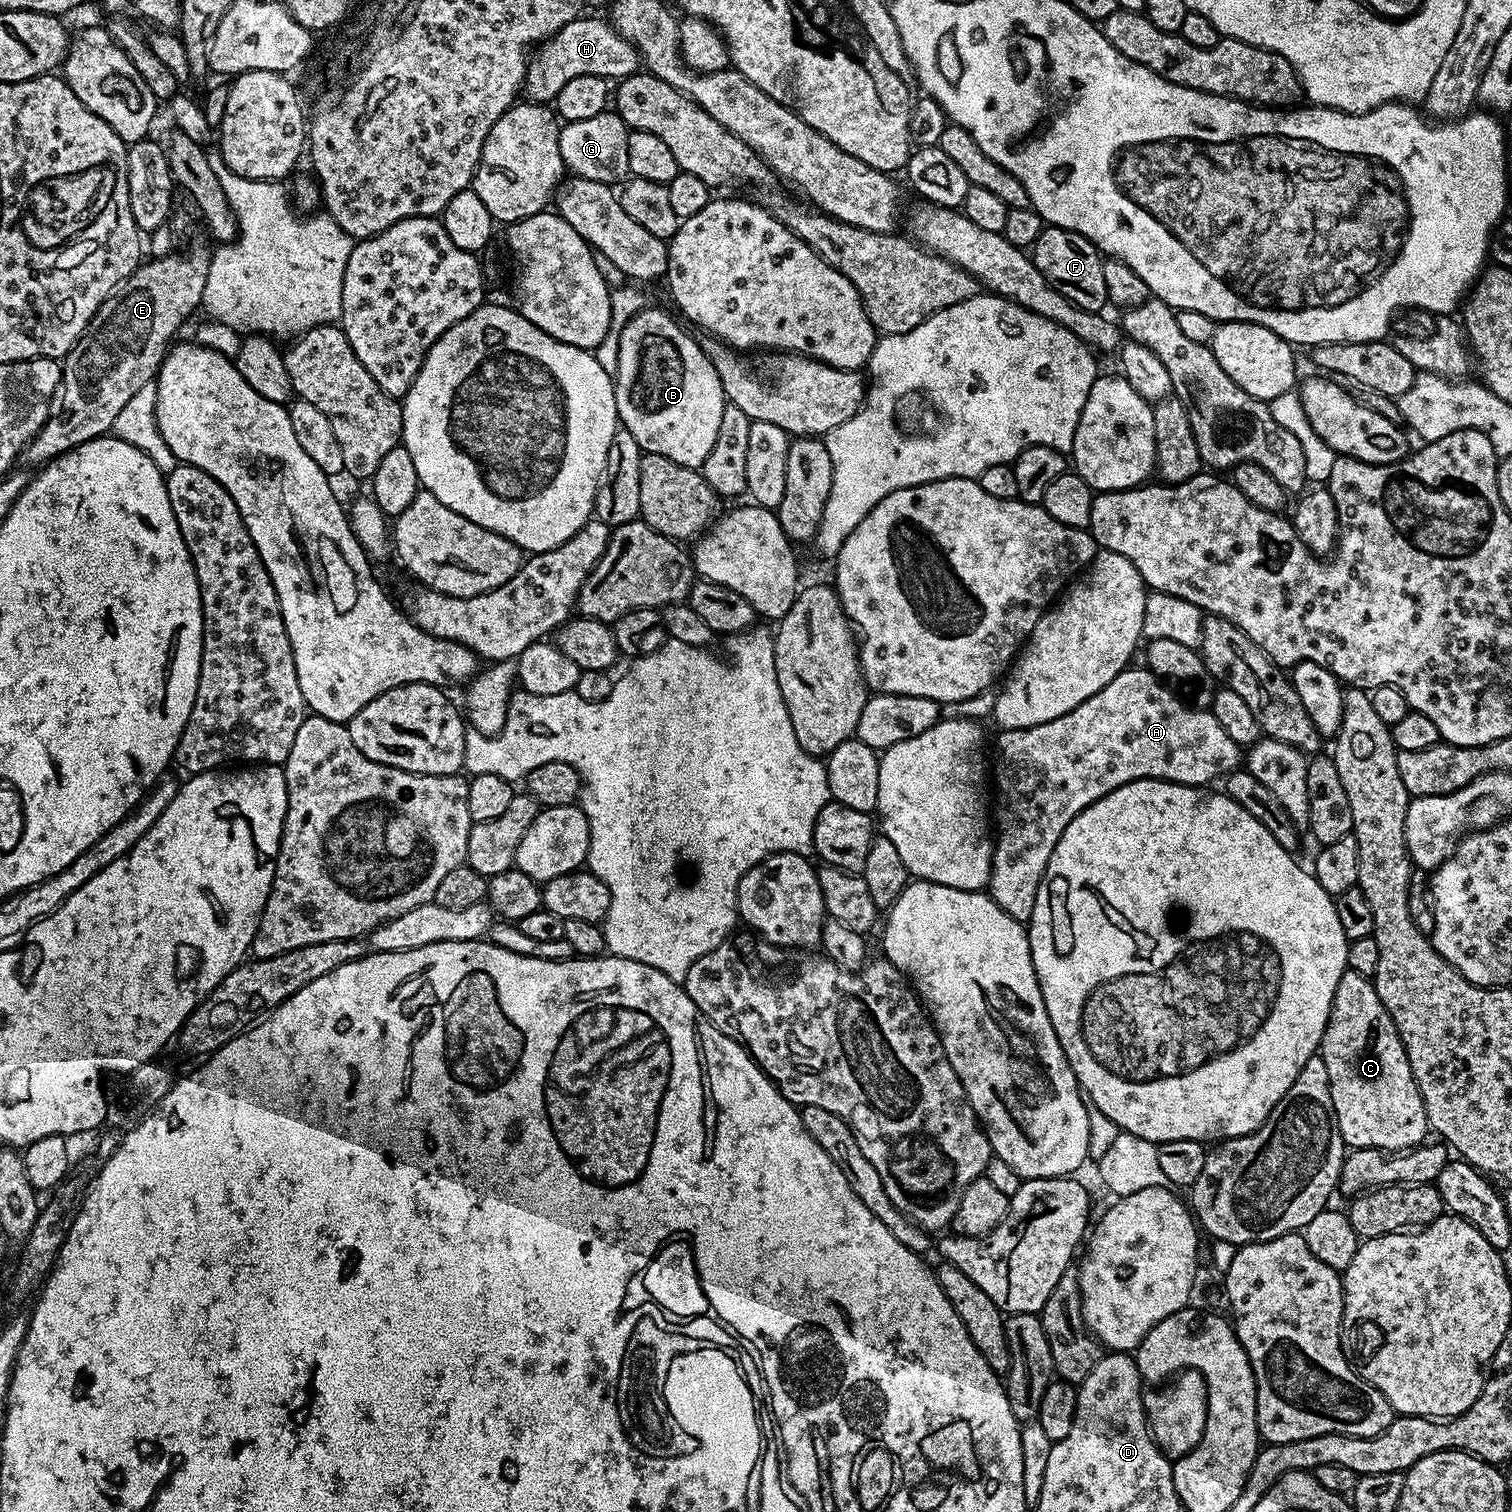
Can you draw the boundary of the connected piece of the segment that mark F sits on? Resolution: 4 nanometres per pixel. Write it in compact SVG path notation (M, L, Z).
M1045 227L1030 248L1030 255L1042 278L1071 303L1087 312L1103 313L1109 307L1106 278L1102 274L1102 253L1082 234L1065 228Z

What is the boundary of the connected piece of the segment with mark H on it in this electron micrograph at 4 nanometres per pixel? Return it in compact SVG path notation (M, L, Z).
M607 19L571 20L556 36L545 40L539 50L531 53L528 72L524 76L523 95L532 102L552 102L566 86L579 76L623 78L631 76L641 67L642 61L636 47L612 29Z

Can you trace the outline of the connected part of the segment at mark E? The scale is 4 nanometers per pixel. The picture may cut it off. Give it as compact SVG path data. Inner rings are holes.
M200 244L181 256L145 259L106 302L102 302L88 324L88 331L63 357L54 411L36 437L25 444L18 457L21 465L43 466L82 442L113 431L115 419L126 402L146 383L155 381L160 363L173 343L172 335L195 308L203 305L209 259L209 249Z

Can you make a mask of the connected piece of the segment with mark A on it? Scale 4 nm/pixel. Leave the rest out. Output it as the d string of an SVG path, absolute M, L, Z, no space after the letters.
M1129 666L1125 668L1109 684L1102 686L1102 690L1098 690L1098 694L1086 698L1086 702L1082 702L1074 710L1062 714L1062 718L1054 718L1050 722L1042 722L1038 726L1030 726L1029 728L1006 728L999 733L1001 736L996 740L997 792L996 796L994 792L992 876L988 880L987 891L990 893L992 900L998 902L998 906L1002 906L1002 910L1006 910L1006 914L1010 914L1010 918L1021 922L1027 922L1032 919L1034 898L1038 898L1038 886L1046 874L1046 866L1050 862L1050 854L1054 854L1054 846L1058 846L1058 838L1062 838L1066 826L1070 826L1070 822L1074 822L1074 818L1078 818L1078 814L1082 810L1086 810L1094 802L1101 800L1106 794L1110 794L1135 780L1169 780L1175 784L1208 786L1211 785L1211 780L1218 779L1220 775L1221 779L1225 774L1235 772L1241 767L1241 745L1235 744L1230 739L1230 734L1226 734L1226 730L1222 730L1222 726L1218 726L1218 718L1214 718L1211 711L1204 710L1204 712L1199 712L1196 708L1187 708L1180 701L1183 699L1173 692L1167 684L1163 684L1153 672L1148 671L1147 667L1139 667Z

